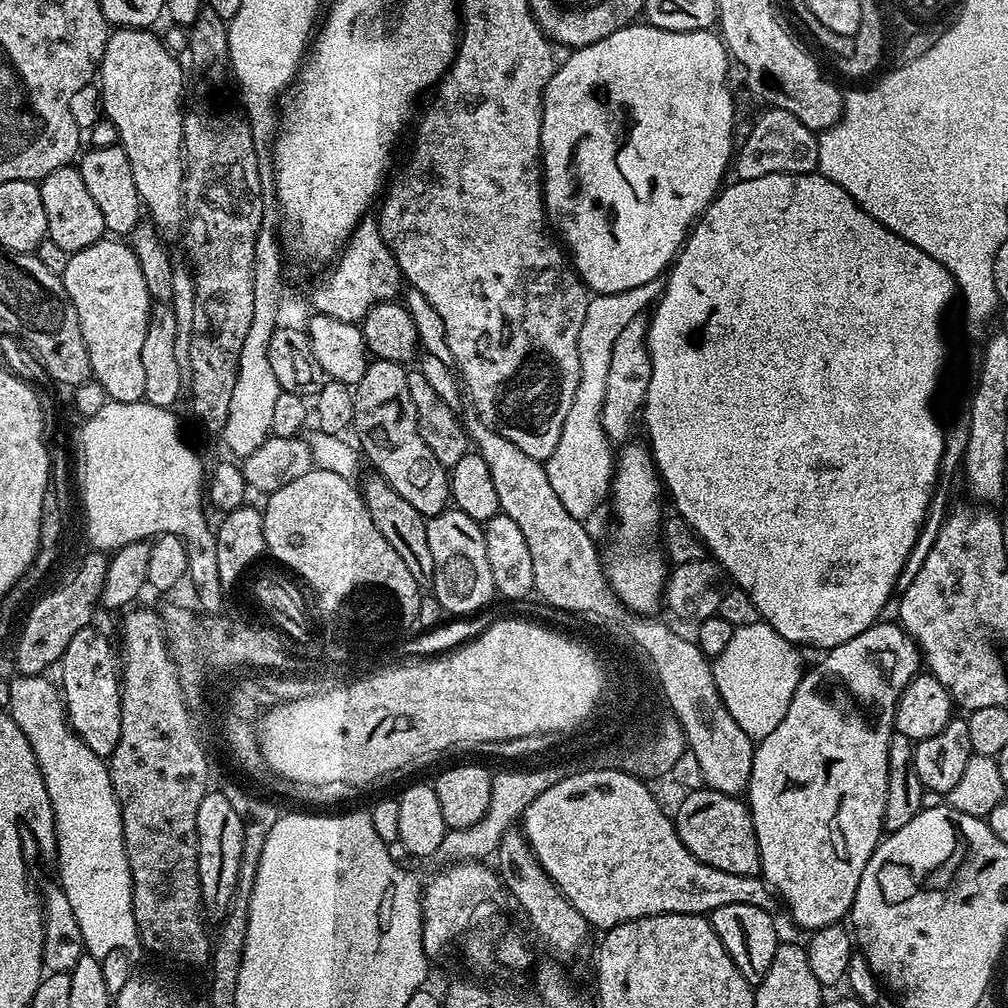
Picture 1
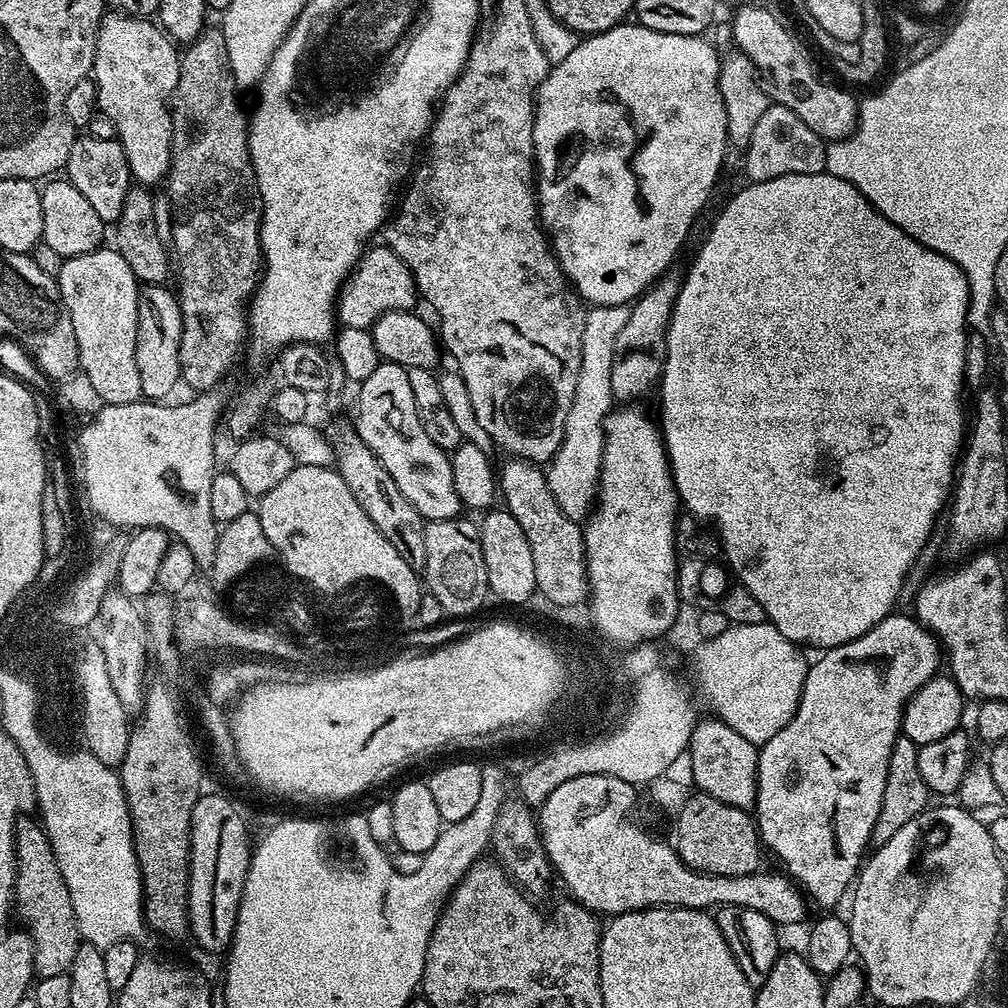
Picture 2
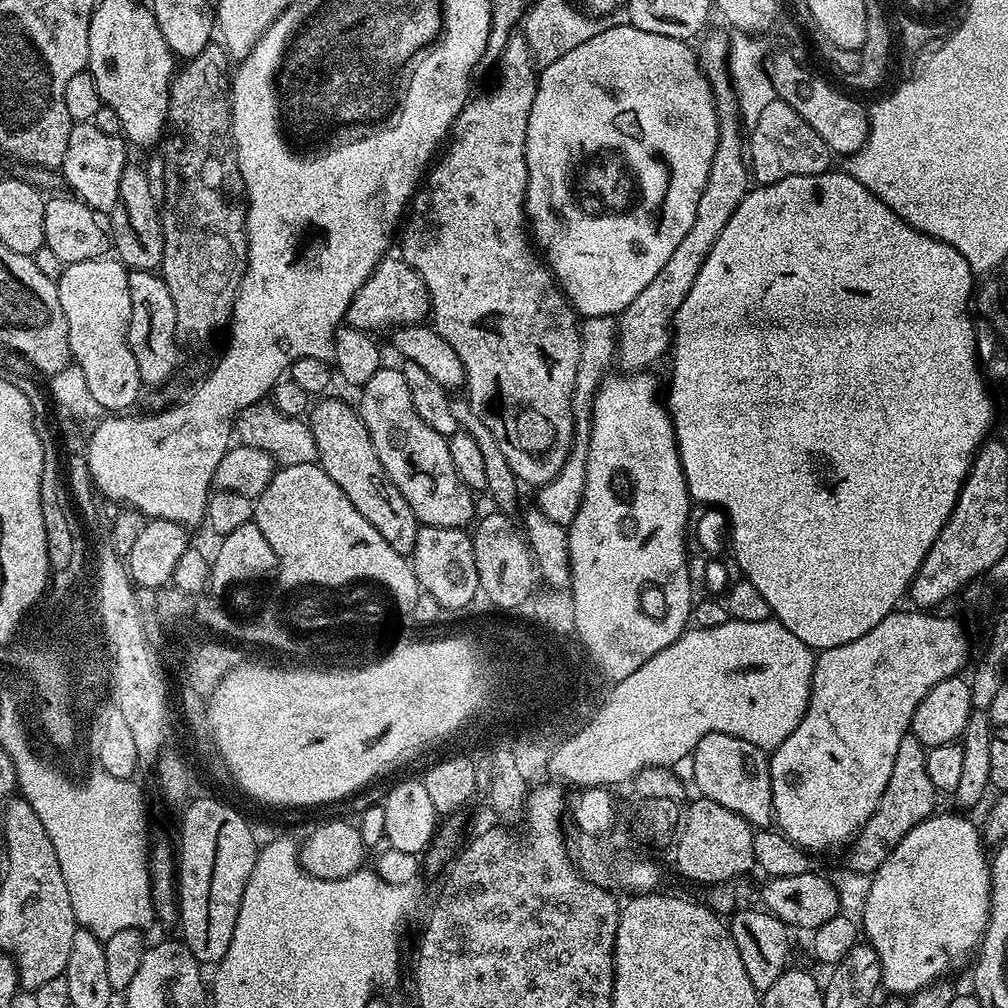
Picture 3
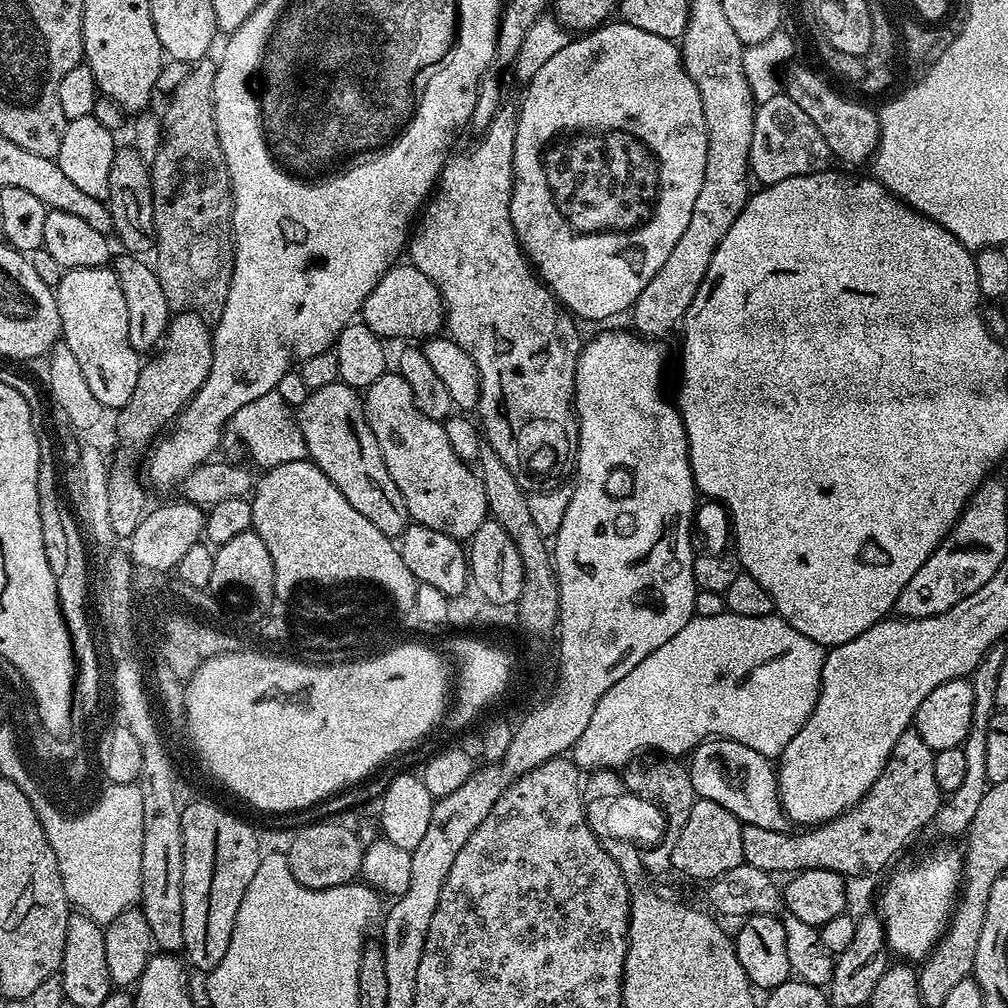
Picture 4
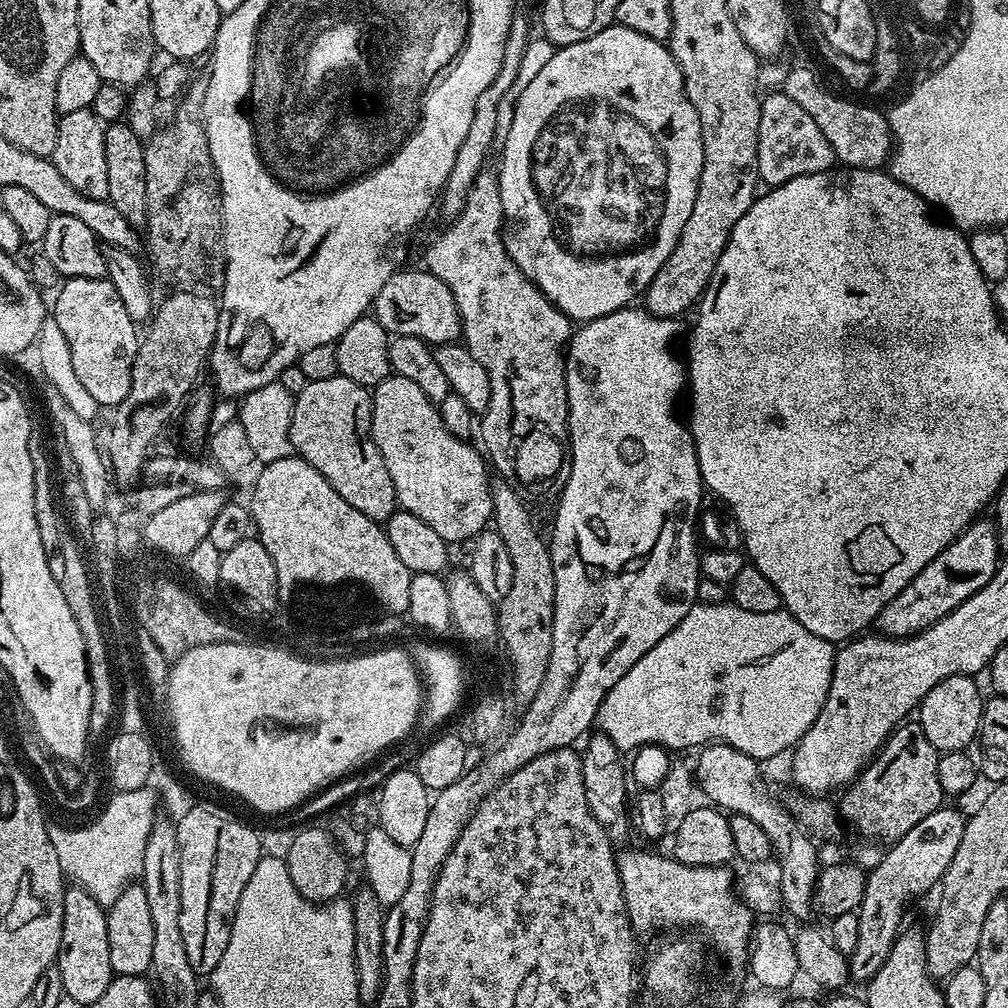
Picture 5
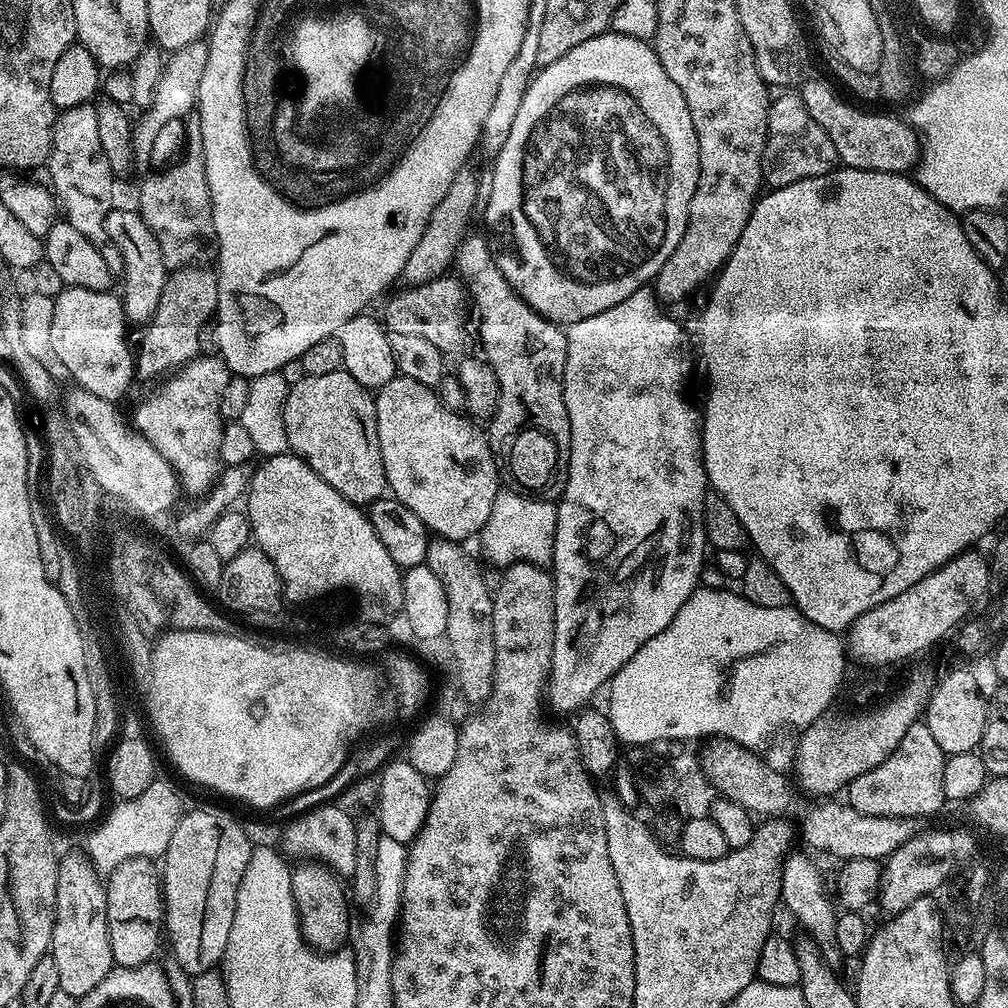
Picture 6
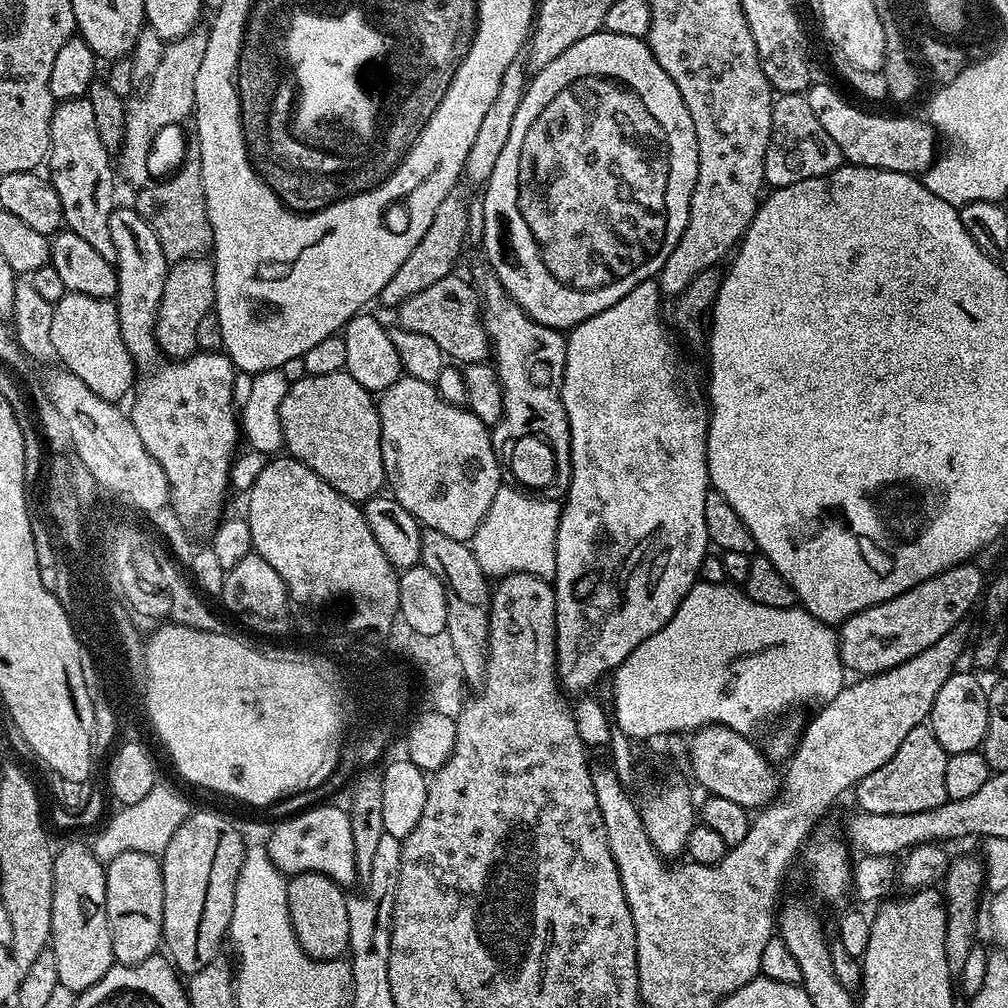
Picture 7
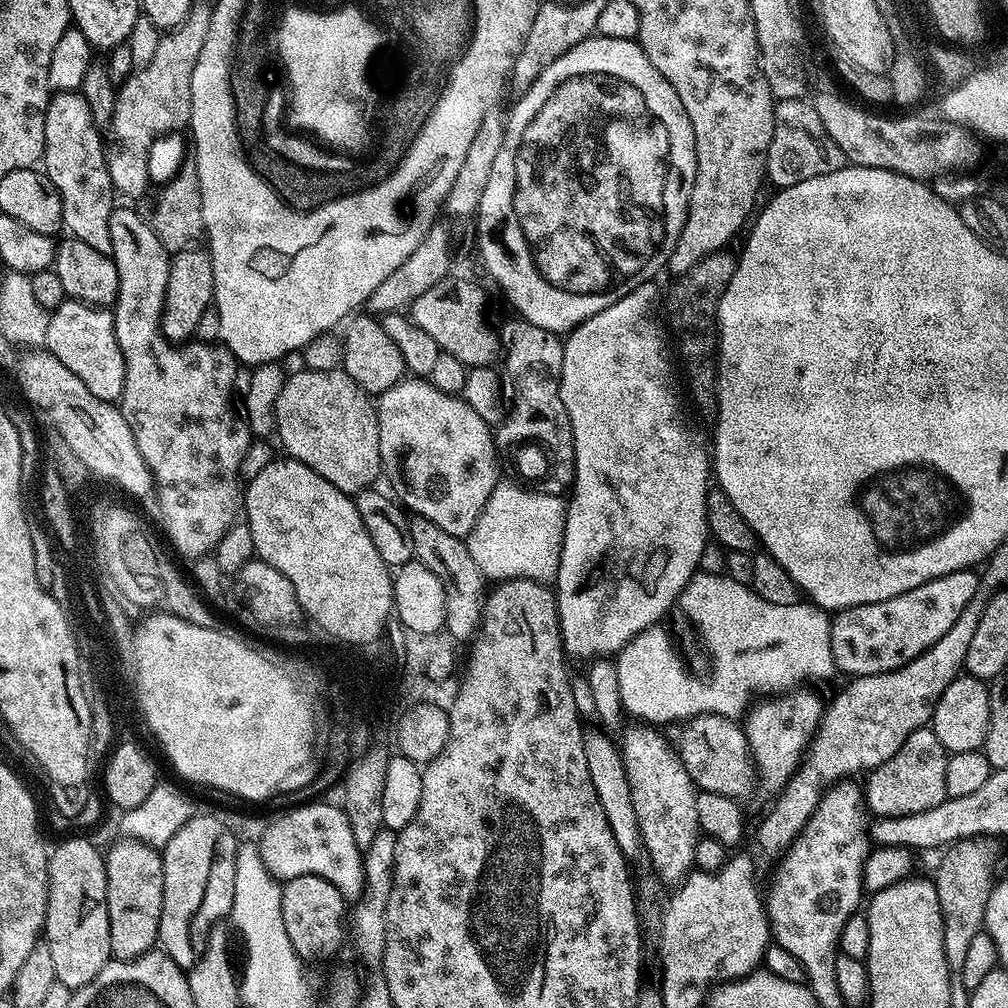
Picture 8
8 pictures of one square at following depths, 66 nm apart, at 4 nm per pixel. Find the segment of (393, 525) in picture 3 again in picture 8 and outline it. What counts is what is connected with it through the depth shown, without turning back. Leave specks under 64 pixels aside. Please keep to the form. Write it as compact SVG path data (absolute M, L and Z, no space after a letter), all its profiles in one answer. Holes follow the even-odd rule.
M313 368L307 371L294 374L287 377L285 385L282 386L282 392L278 396L275 409L275 435L280 435L279 447L284 447L291 459L302 462L306 466L310 466L310 470L314 470L314 474L322 474L322 478L326 478L326 482L330 482L330 486L338 486L338 490L349 494L355 494L364 488L371 488L377 482L376 479L381 479L382 465L380 463L380 443L378 442L378 422L376 421L376 409L374 400L369 393L362 390L362 386L358 386L358 382L354 382L354 378L350 378L350 374L346 374L340 368L334 370L314 370Z

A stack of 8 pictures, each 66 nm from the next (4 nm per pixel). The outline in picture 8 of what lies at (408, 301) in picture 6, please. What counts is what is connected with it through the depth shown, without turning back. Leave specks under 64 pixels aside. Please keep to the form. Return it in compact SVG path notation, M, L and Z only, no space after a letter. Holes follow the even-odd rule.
M449 278L438 282L438 286L430 286L422 298L412 303L410 315L419 328L438 342L441 352L454 354L469 369L486 368L501 359L502 340L488 325L488 296L472 280Z

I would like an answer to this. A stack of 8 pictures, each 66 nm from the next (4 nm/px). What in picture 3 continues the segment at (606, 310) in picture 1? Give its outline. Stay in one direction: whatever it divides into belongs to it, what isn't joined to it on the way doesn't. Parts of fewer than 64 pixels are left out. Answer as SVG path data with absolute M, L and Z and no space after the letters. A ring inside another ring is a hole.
M611 316L587 317L581 323L580 329L580 360L578 374L575 376L575 390L572 394L573 412L573 443L568 458L563 464L562 470L551 483L543 485L537 492L536 506L540 512L546 514L552 522L564 527L572 524L574 515L581 505L582 494L586 484L586 458L588 457L589 430L592 425L592 398L604 379L606 369L611 360L615 359L616 342L618 339L618 324Z

